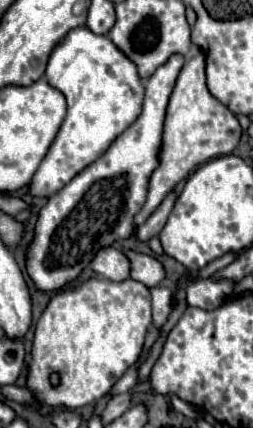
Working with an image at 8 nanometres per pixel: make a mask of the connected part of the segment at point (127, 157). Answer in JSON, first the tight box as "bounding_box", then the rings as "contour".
{"bounding_box":[27,54,183,290],"contour":[[[173,54],[155,70],[155,74],[145,82],[141,116],[99,160],[89,164],[41,208],[35,224],[35,240],[27,252],[27,272],[39,290],[61,290],[89,266],[99,248],[111,246],[115,240],[129,238],[133,234],[133,216],[141,210],[147,196],[149,176],[159,164],[165,110],[183,62],[183,54]]]}

